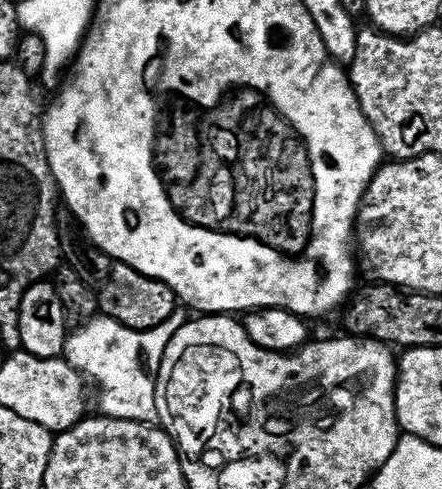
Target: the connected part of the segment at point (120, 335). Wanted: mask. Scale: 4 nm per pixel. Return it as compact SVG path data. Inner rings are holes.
M94 315L86 319L75 332L70 331L63 340L63 358L77 369L82 377L97 383L101 391L101 408L104 415L114 420L152 421L158 415L155 406L155 380L145 369L148 360L160 361L170 336L177 329L178 321L170 318L162 324L142 328L128 328L120 319Z

